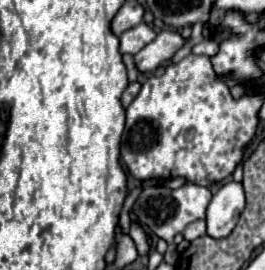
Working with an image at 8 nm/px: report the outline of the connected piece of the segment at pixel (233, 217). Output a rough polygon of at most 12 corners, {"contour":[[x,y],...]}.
{"contour":[[222,184],[206,210],[206,234],[234,230],[246,202],[242,184]]}

